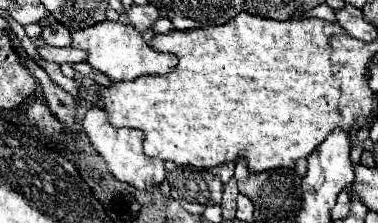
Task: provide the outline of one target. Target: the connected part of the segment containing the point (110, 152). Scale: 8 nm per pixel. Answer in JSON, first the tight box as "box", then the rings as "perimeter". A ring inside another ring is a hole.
{"box":[83,106,167,190],"perimeter":[[[101,106],[91,108],[85,118],[83,118],[83,130],[87,132],[93,148],[105,158],[109,170],[113,172],[113,176],[121,182],[127,182],[131,186],[135,186],[137,190],[149,190],[157,184],[161,184],[167,176],[167,170],[163,166],[163,160],[159,158],[147,158],[143,154],[143,132],[135,130],[135,128],[115,128],[111,126],[107,112]]]}

